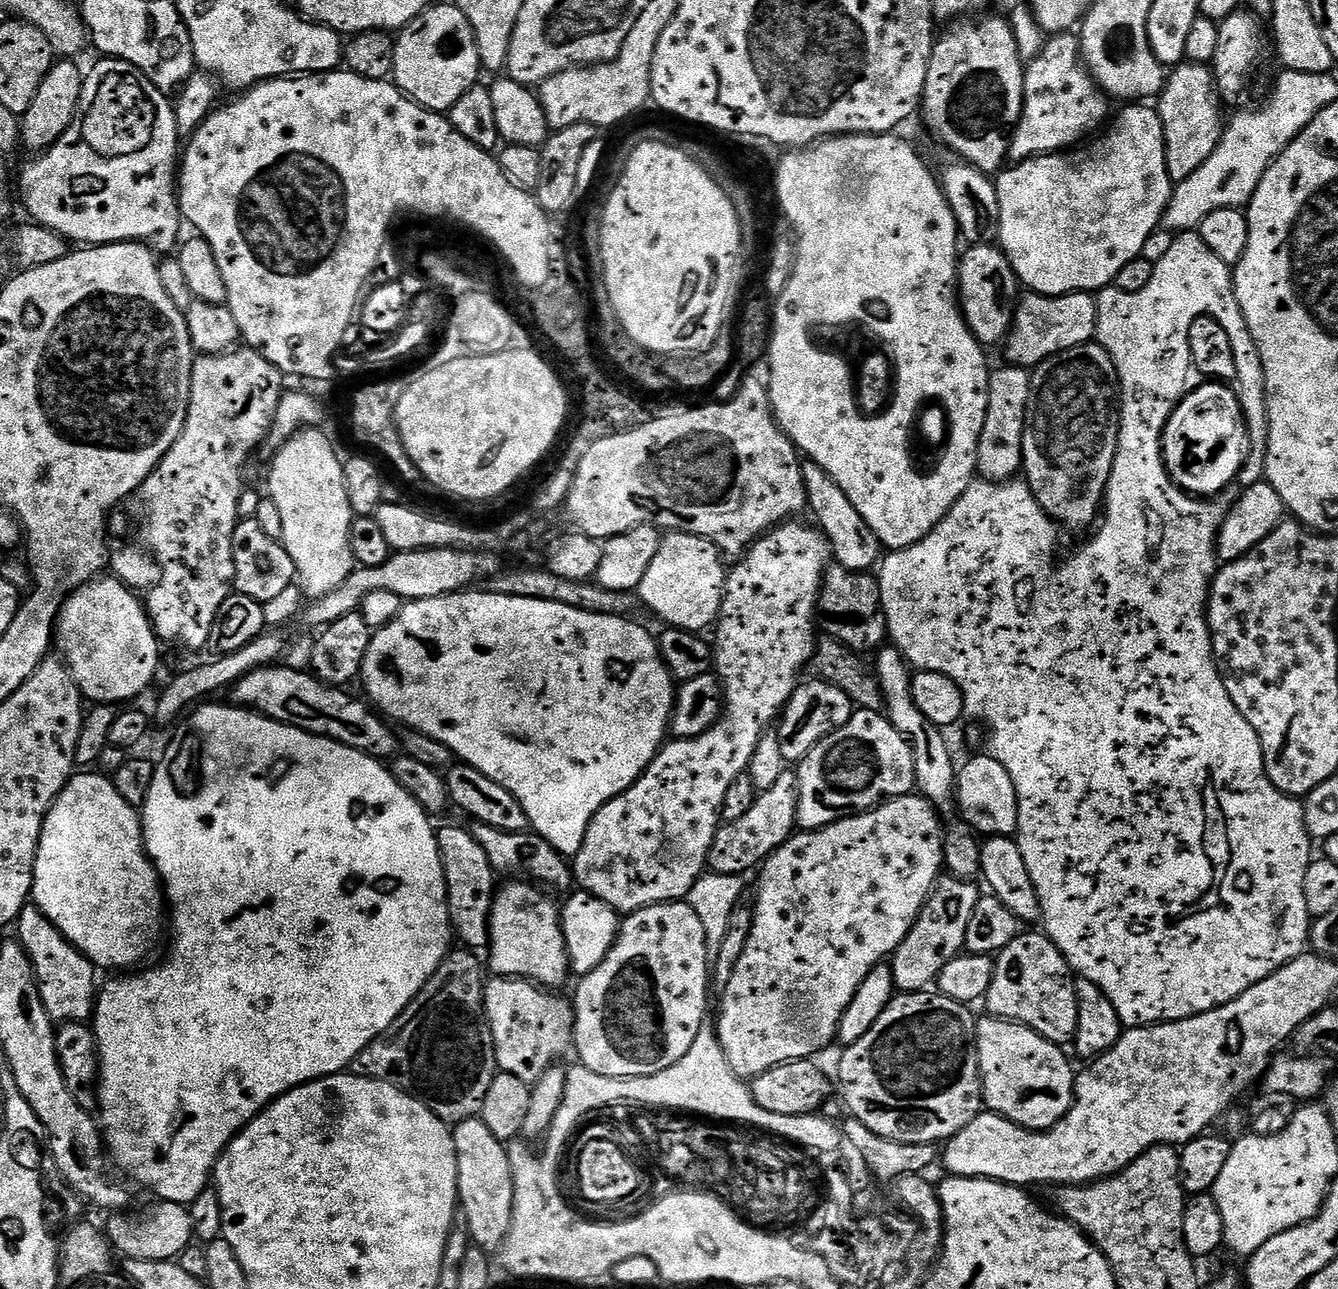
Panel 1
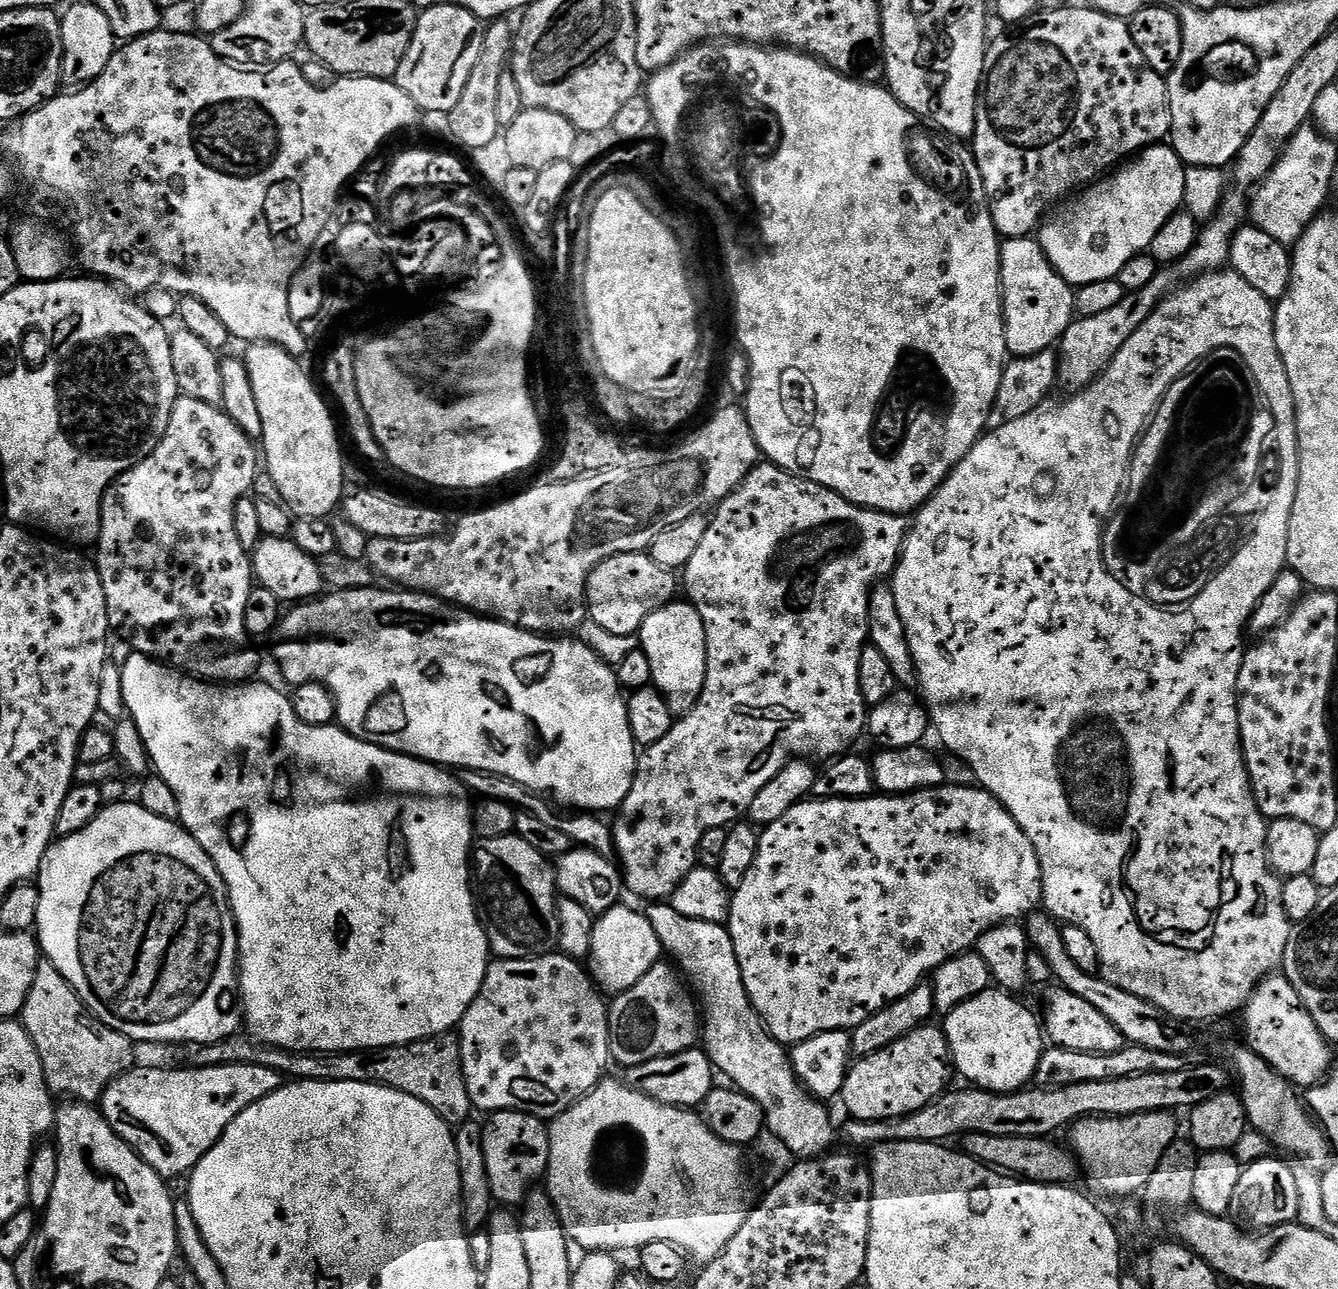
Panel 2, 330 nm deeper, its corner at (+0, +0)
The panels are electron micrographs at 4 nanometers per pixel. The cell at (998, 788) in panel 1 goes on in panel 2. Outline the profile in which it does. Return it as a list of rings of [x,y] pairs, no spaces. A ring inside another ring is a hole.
[[[944,784],[911,794],[873,794],[862,800],[801,800],[786,810],[778,822],[767,825],[760,832],[754,866],[750,866],[746,878],[742,878],[742,886],[731,893],[726,927],[733,939],[742,982],[754,1010],[760,1015],[768,1033],[779,1044],[795,1046],[814,1038],[819,1032],[843,1032],[856,1028],[887,1004],[893,1004],[898,998],[910,994],[914,986],[925,983],[926,977],[942,966],[942,962],[954,958],[960,952],[969,951],[976,945],[978,938],[986,934],[986,930],[1029,917],[1041,907],[1043,899],[1044,887],[1038,854],[1018,822],[1014,822],[1009,812],[983,788]]]

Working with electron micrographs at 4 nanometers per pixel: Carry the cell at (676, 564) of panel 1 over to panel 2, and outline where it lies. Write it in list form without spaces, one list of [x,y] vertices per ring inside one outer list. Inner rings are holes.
[[[676,598],[663,604],[642,622],[639,633],[640,646],[646,658],[650,658],[652,684],[666,698],[673,717],[679,718],[693,708],[702,694],[706,682],[708,647],[706,626],[702,626],[702,614],[687,599]]]

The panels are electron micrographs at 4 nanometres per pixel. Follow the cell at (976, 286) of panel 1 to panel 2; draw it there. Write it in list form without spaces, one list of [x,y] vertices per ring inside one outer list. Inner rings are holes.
[[[1036,238],[1001,243],[1000,294],[1004,301],[1006,346],[1013,357],[1046,352],[1059,345],[1064,331],[1077,315],[1073,285],[1052,269]]]

